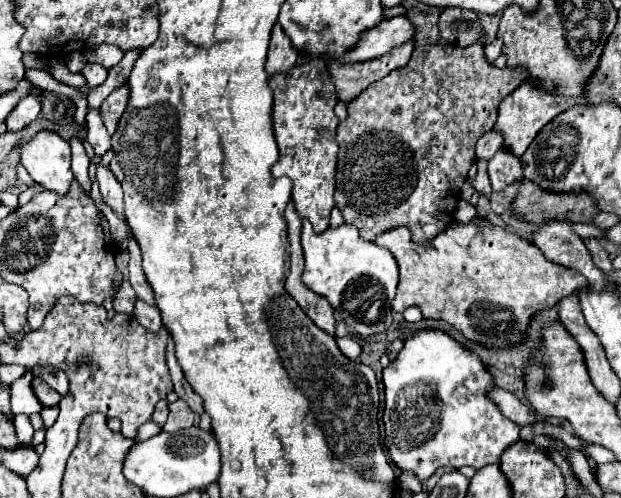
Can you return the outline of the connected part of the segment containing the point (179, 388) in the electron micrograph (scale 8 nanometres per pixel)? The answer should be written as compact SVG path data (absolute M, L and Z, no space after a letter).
M168 336L168 346L166 346L166 364L170 368L170 376L172 376L172 382L174 382L174 392L178 394L178 398L182 398L196 414L202 414L202 398L192 390L192 386L184 378L184 374L180 370L180 364L176 360L176 354L174 354L174 342L172 342L170 336Z

